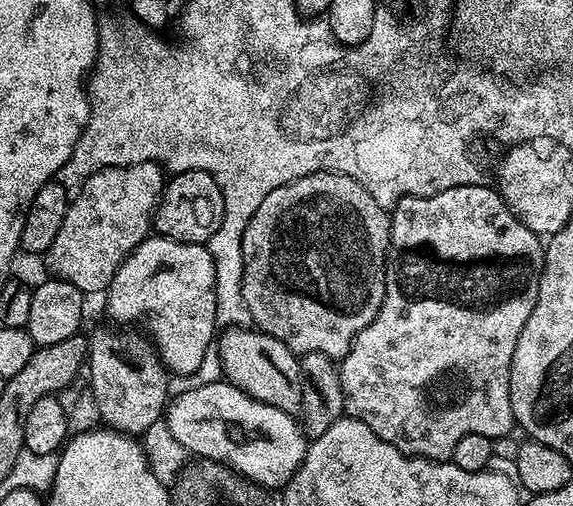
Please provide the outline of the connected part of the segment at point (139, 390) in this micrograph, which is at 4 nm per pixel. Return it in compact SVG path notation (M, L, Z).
M110 327L110 328L114 328L114 329L98 329L95 331L94 334L92 335L89 334L89 337L88 337L88 369L91 369L91 371L94 372L94 374L92 374L90 377L90 385L88 385L88 389L89 389L89 392L94 394L94 402L96 403L96 407L98 408L98 416L103 426L109 427L120 433L129 433L131 435L141 435L148 431L148 427L152 427L152 423L156 423L157 421L163 420L164 410L168 404L168 396L166 397L166 377L168 378L168 370L166 366L162 364L162 361L159 359L157 349L154 348L153 344L151 344L151 342L147 340L145 336L142 336L143 338L137 337L137 335L134 333L126 333L130 331L123 331L121 328L118 328L118 327Z

